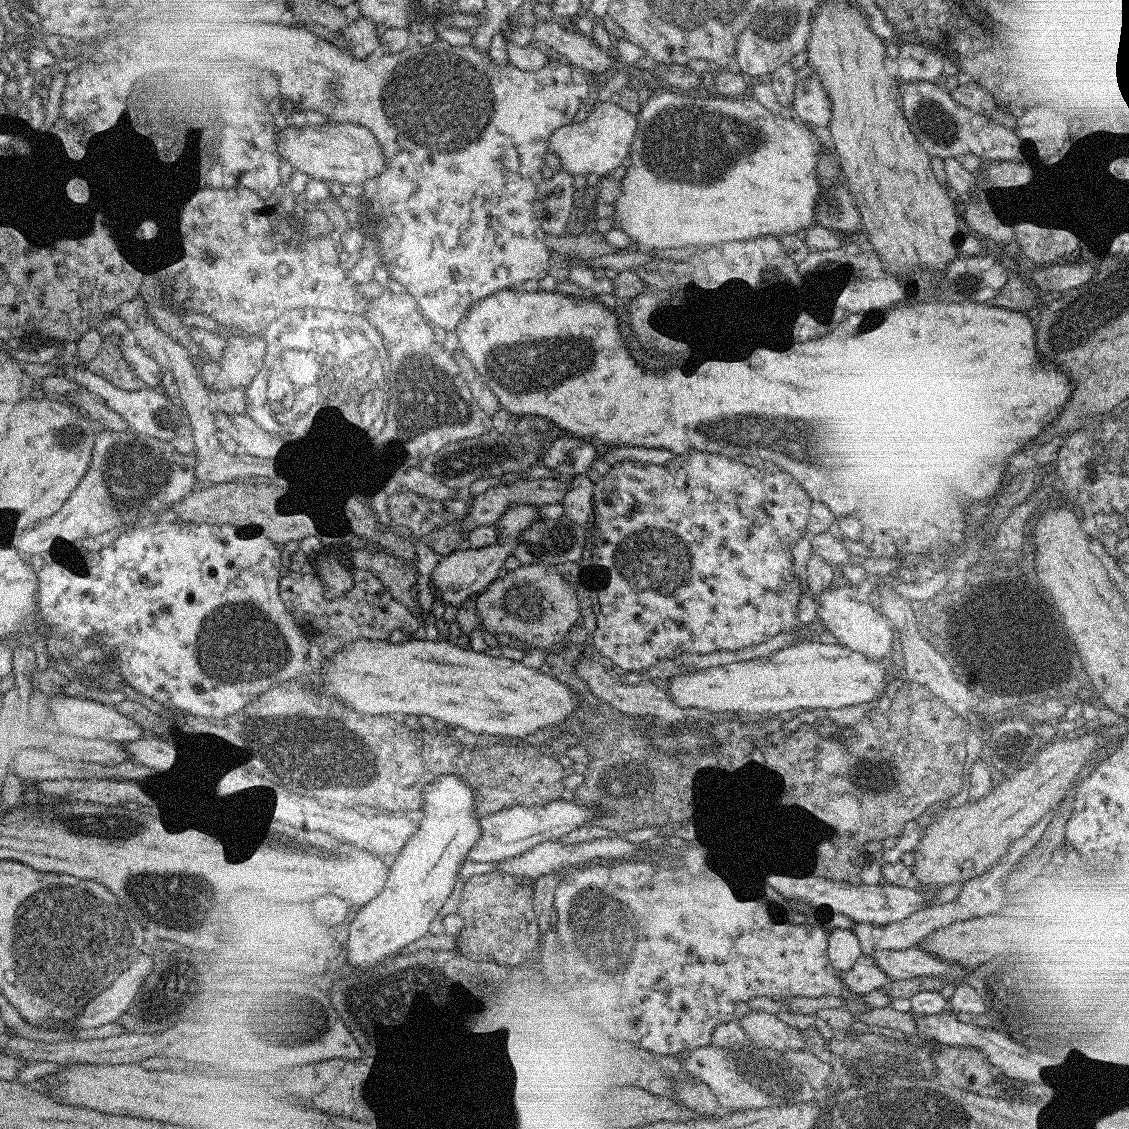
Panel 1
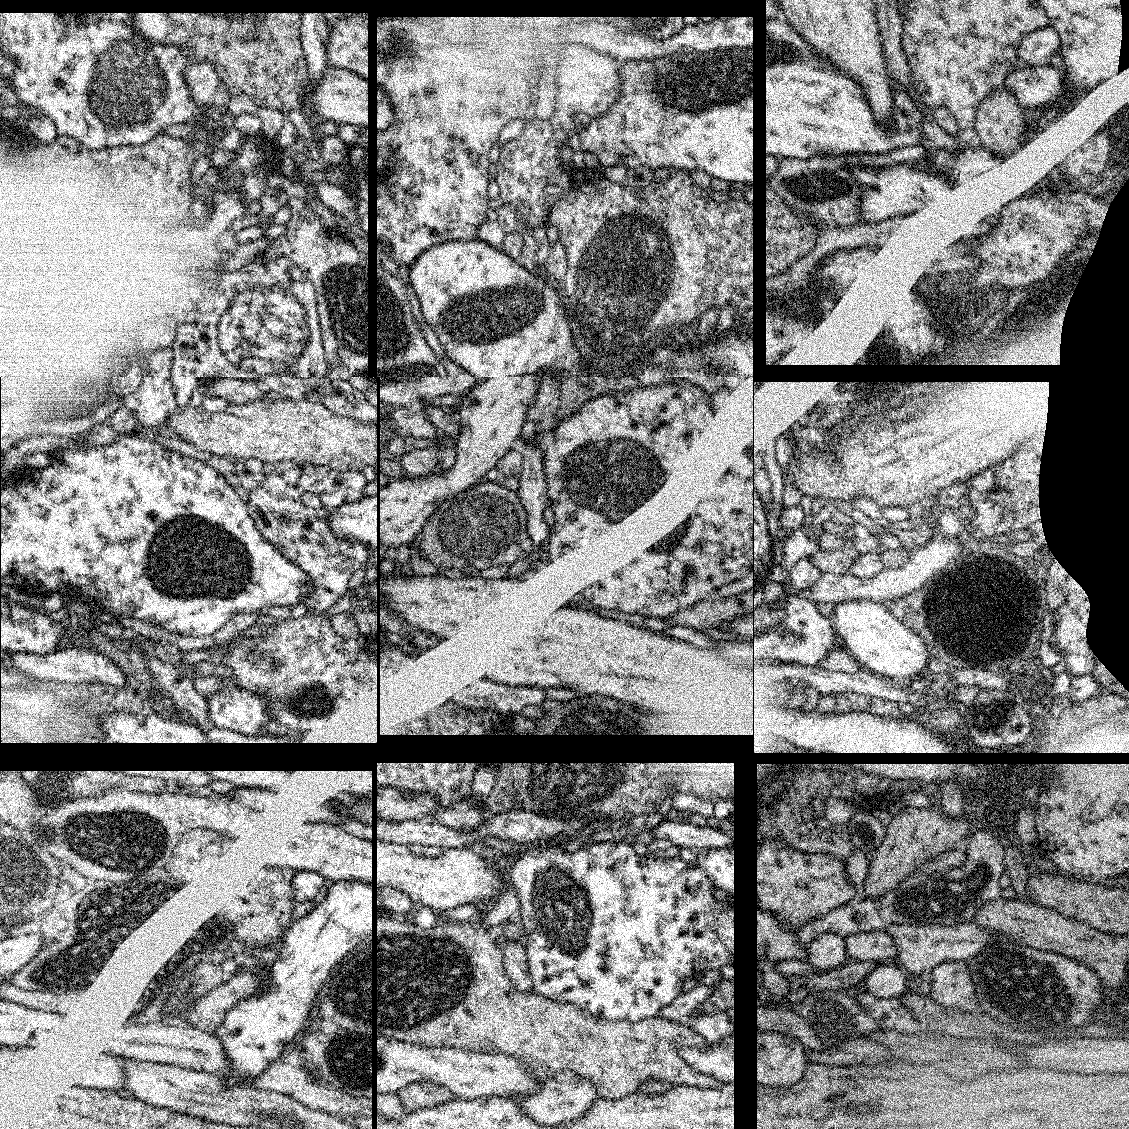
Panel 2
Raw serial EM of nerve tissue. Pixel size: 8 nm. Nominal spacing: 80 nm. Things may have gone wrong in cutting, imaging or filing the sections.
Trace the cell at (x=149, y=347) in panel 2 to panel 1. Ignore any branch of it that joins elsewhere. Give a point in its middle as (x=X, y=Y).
(x=244, y=357)

